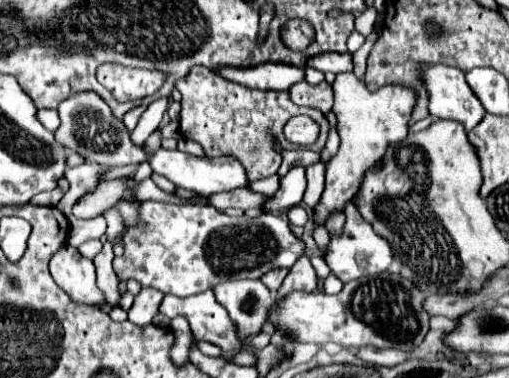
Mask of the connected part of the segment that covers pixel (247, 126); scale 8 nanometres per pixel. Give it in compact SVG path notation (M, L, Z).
M194 66L186 78L180 78L176 82L176 88L180 90L181 112L180 133L188 140L198 142L208 158L216 158L222 154L234 154L250 174L250 180L260 180L266 176L272 176L278 172L282 156L274 150L274 142L278 142L284 150L296 148L292 142L288 142L282 134L282 128L288 118L294 114L308 114L318 122L320 136L312 144L312 150L320 152L326 144L326 116L314 108L296 106L290 100L288 92L266 92L266 90L250 90L238 84L224 84L226 80L220 80L212 70L204 66Z

